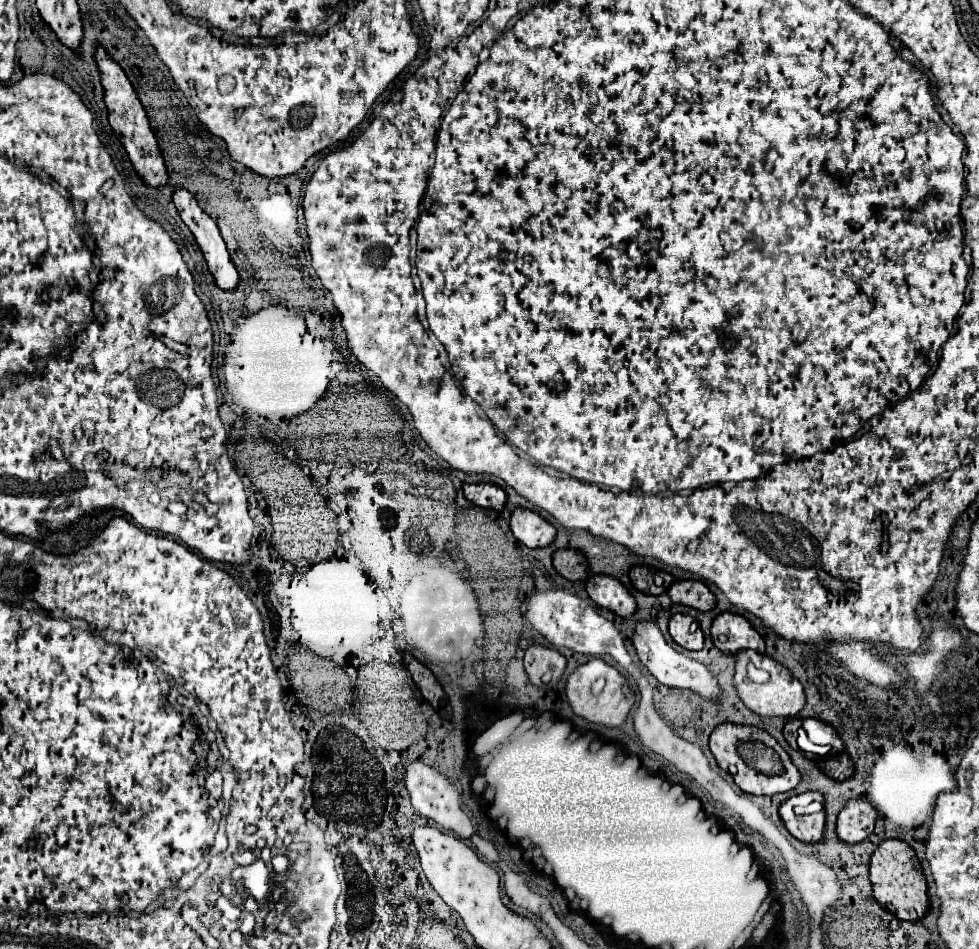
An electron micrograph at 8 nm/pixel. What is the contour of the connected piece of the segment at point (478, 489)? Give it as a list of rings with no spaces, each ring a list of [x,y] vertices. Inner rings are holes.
[[[482,482],[482,484],[464,484],[464,496],[474,502],[476,506],[482,508],[494,508],[494,510],[502,510],[504,502],[506,502],[506,494],[500,486],[490,484],[490,482]]]

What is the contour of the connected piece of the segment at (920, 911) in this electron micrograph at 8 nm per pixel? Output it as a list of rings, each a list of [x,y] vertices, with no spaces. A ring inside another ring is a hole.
[[[882,840],[872,858],[870,858],[870,882],[874,888],[874,898],[880,906],[890,910],[900,920],[918,920],[928,910],[926,896],[926,880],[922,874],[922,866],[914,854],[914,850],[904,840]]]

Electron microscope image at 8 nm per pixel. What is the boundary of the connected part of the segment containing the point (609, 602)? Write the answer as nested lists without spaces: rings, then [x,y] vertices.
[[[606,574],[588,576],[586,592],[598,606],[616,612],[618,616],[630,616],[636,610],[632,594],[612,576]]]

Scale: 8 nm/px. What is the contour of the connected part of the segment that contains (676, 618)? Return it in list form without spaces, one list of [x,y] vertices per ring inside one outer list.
[[[674,614],[670,618],[670,636],[676,644],[688,650],[700,650],[704,646],[702,628],[690,614]]]

